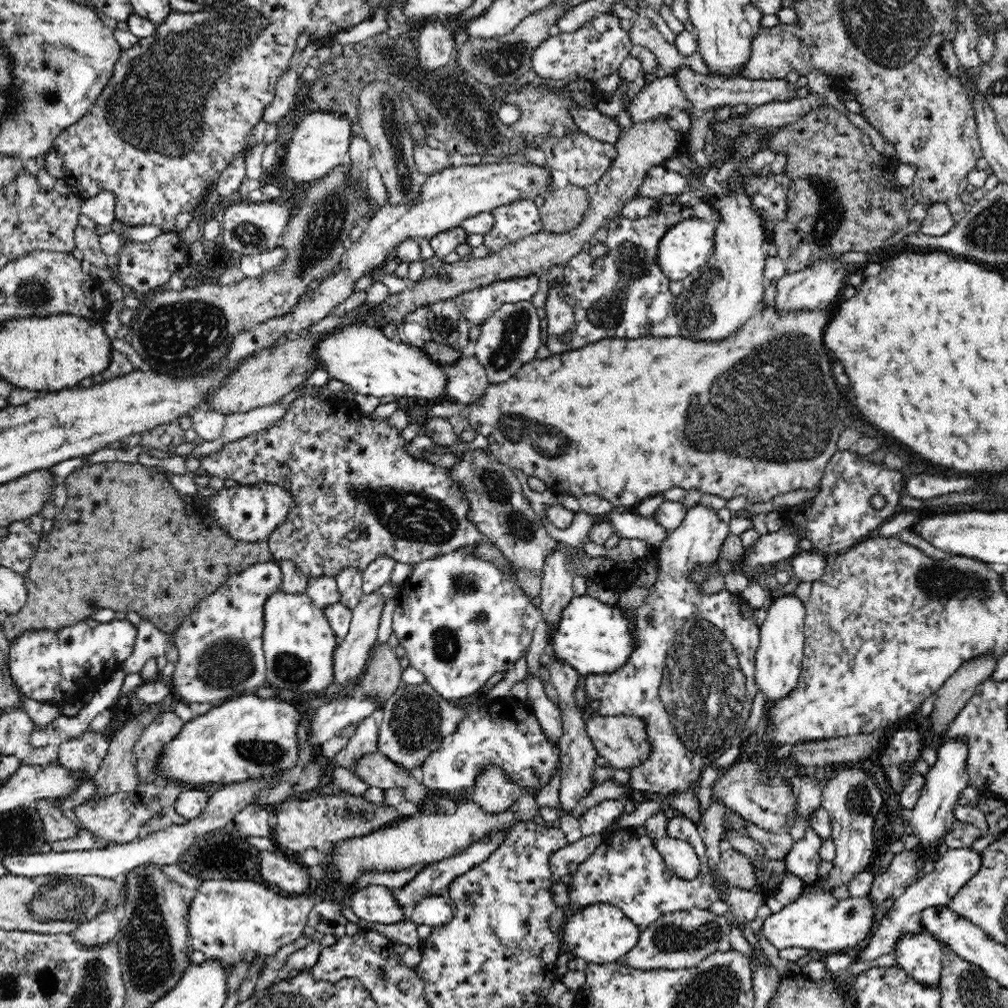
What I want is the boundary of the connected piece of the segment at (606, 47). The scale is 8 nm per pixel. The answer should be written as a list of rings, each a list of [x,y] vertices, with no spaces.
[[[606,12],[600,14],[589,25],[574,32],[553,33],[533,52],[532,69],[541,78],[576,80],[582,77],[593,85],[597,84],[599,78],[618,73],[622,62],[630,56],[630,49],[633,46],[629,32],[620,27],[619,19],[614,12]]]

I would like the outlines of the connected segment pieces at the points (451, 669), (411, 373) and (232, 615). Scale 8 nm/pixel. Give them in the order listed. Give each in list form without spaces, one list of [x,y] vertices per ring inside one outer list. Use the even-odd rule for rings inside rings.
[[[477,545],[412,565],[411,575],[396,592],[397,606],[390,631],[394,631],[400,641],[399,652],[447,701],[474,696],[496,673],[513,670],[514,664],[528,654],[534,629],[543,620],[541,608],[536,608],[532,598],[518,586],[517,566],[508,560],[508,566],[499,568],[491,560],[471,554],[474,547]],[[481,613],[486,619],[477,618]]]
[[[370,324],[346,325],[340,332],[326,336],[320,342],[320,367],[326,369],[332,379],[336,379],[363,395],[375,396],[381,401],[384,396],[392,395],[424,400],[449,399],[449,377],[444,366],[430,359],[423,349],[388,339],[381,329]]]
[[[275,560],[258,563],[252,566],[247,566],[246,570],[239,571],[236,574],[231,574],[227,578],[226,583],[222,583],[210,596],[203,598],[194,606],[194,610],[190,612],[182,621],[180,621],[180,628],[176,631],[175,643],[178,648],[178,661],[173,662],[177,668],[174,674],[170,674],[169,678],[164,678],[167,684],[170,684],[170,691],[175,692],[181,696],[181,702],[184,704],[200,703],[200,704],[213,704],[221,705],[222,703],[245,695],[255,695],[261,688],[267,686],[267,666],[265,663],[265,653],[263,652],[263,642],[265,633],[265,606],[268,600],[281,590],[282,584],[282,571],[281,566]]]

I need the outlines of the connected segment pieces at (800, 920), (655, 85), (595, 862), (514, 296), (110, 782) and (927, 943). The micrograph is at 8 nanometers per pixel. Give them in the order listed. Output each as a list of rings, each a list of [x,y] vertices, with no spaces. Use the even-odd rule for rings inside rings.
[[[815,887],[814,890],[808,889],[807,895],[802,894],[779,912],[766,918],[758,936],[766,937],[779,951],[784,948],[807,948],[812,951],[846,952],[870,938],[876,908],[877,904],[870,895],[839,900],[831,892],[826,892],[824,887]]]
[[[660,75],[660,82],[648,82],[630,103],[631,121],[644,122],[669,116],[674,111],[686,109],[692,118],[696,109],[679,89],[674,75]]]
[[[676,816],[669,820],[668,831],[671,837],[694,847],[701,864],[696,878],[680,878],[668,868],[662,855],[655,849],[654,841],[646,834],[640,835],[633,828],[616,830],[604,836],[598,848],[584,862],[579,863],[571,876],[572,882],[567,885],[570,911],[604,902],[617,906],[634,924],[644,928],[663,914],[691,908],[709,909],[711,904],[721,900],[715,889],[715,880],[707,868],[706,847],[698,826],[687,818]]]
[[[533,275],[480,286],[470,292],[462,292],[452,300],[470,324],[481,325],[502,305],[530,301],[538,292],[539,277]]]
[[[159,703],[145,705],[144,708],[142,708],[142,712],[141,710],[139,713],[136,712],[136,718],[127,721],[126,726],[122,726],[121,732],[118,733],[117,736],[114,737],[114,741],[109,744],[107,756],[103,759],[100,768],[95,772],[94,782],[96,790],[91,798],[98,800],[98,798],[104,798],[104,796],[112,796],[112,794],[136,792],[140,784],[139,781],[136,780],[136,770],[135,765],[132,763],[131,750],[139,738],[139,731],[141,731],[147,723],[151,723],[160,713],[162,713],[162,711],[160,711]]]
[[[904,932],[902,940],[896,942],[895,958],[898,966],[920,985],[938,989],[943,967],[942,949],[943,945],[926,932]]]

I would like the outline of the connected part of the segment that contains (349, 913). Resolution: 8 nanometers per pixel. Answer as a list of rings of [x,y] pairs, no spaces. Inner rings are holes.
[[[346,904],[346,908],[342,908],[342,915],[348,917],[349,922],[357,924],[360,929],[374,929],[378,933],[384,935],[394,944],[405,944],[409,947],[421,943],[418,937],[417,924],[407,919],[404,922],[396,922],[396,924],[380,924],[380,922],[368,922],[362,920],[352,910],[351,906]]]

